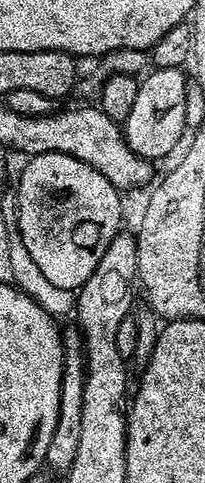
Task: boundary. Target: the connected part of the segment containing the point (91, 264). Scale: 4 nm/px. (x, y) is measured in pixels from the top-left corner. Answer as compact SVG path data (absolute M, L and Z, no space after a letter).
M35 154L18 178L18 228L28 253L36 262L45 279L59 288L73 292L82 289L83 284L96 272L100 256L108 252L108 244L123 229L123 195L96 168L63 154Z

